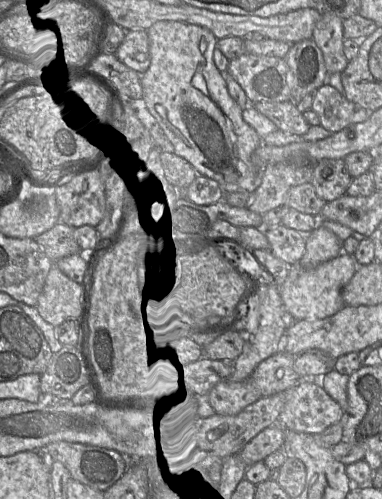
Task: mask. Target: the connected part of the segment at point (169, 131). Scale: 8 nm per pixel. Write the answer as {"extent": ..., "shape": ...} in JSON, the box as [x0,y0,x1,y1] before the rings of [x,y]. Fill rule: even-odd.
{"extent":[140,20,261,193],"shape":[[[172,20],[157,21],[151,27],[149,27],[146,32],[149,39],[150,66],[143,74],[140,74],[142,86],[141,109],[144,109],[145,116],[148,117],[151,114],[156,119],[165,135],[174,146],[174,153],[176,155],[187,160],[194,167],[198,174],[204,175],[217,181],[224,193],[237,191],[248,191],[250,193],[253,193],[261,184],[261,179],[259,171],[251,161],[251,156],[261,144],[261,139],[256,130],[243,119],[243,109],[230,96],[226,86],[225,78],[214,63],[213,52],[216,48],[218,39],[209,29],[205,27]]]}

